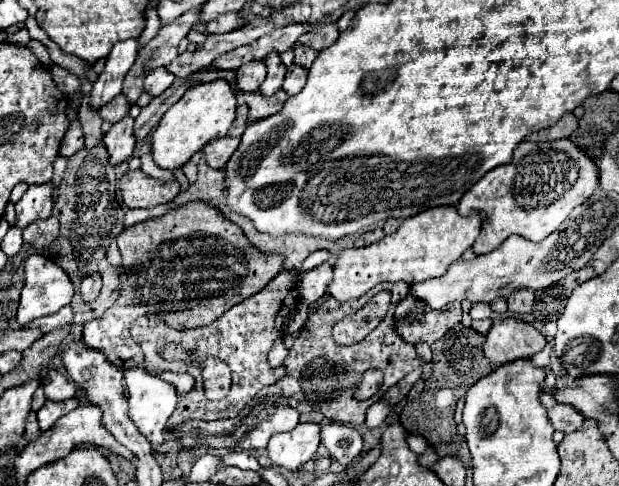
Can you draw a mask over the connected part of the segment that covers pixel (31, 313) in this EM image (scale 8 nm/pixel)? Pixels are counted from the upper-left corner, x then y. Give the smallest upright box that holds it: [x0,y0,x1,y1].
[17,254,73,326]

